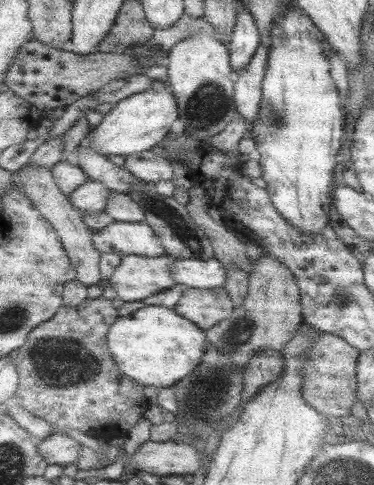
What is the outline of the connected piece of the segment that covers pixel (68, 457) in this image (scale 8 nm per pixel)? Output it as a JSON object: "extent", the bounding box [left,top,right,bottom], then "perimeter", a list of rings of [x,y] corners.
{"extent":[38,432,82,468],"perimeter":[[[54,432],[46,440],[38,442],[38,450],[40,450],[40,456],[48,464],[60,464],[64,468],[66,464],[76,462],[76,458],[82,450],[82,444],[76,442],[74,438],[70,438],[68,434],[56,434]]]}

